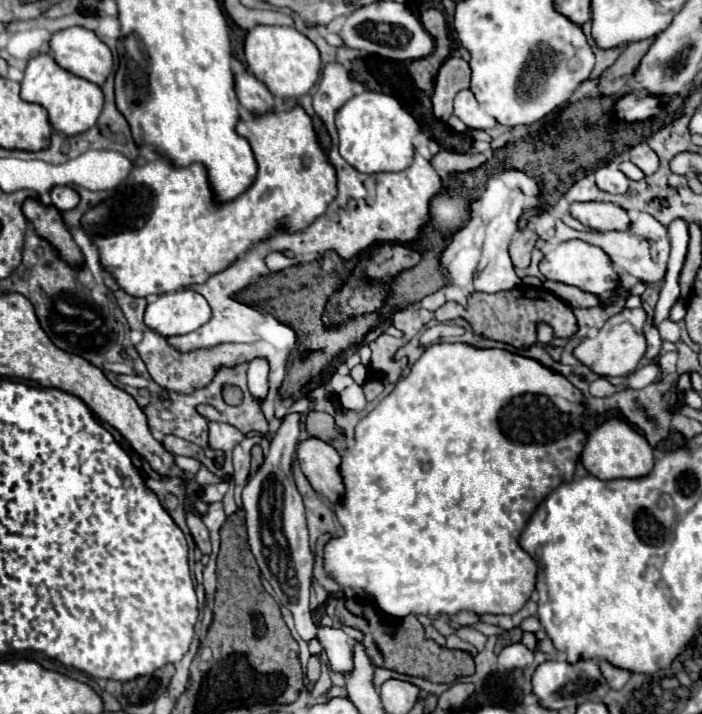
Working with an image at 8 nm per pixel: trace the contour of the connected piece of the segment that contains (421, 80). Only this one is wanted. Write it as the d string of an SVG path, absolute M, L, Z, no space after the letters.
M427 29L431 33L431 37L435 39L435 51L429 55L429 57L423 57L423 59L415 59L411 61L409 65L409 73L415 81L415 85L423 91L431 91L433 89L433 79L435 79L435 73L439 71L441 63L447 59L449 55L449 41L437 41L437 29Z

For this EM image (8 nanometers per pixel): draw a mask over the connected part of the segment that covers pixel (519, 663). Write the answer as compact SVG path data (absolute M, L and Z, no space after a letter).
M513 643L507 645L499 653L499 669L513 671L513 669L523 669L533 663L533 653L523 645L523 643Z

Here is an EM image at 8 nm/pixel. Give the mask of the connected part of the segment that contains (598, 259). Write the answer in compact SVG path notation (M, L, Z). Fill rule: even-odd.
M579 239L565 241L565 243L557 245L555 249L547 251L545 257L543 257L543 261L539 263L539 269L541 269L541 273L547 279L569 283L569 285L575 285L575 287L579 287L583 291L599 295L603 303L611 303L613 297L615 297L617 273L615 273L611 261L607 261L607 255L599 247L589 245L585 241L579 241Z

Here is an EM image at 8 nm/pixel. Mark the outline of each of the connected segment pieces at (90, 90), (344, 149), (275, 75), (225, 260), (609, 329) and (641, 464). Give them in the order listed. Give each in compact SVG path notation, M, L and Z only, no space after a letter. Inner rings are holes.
M35 55L29 59L25 67L25 77L21 81L21 99L27 103L41 105L47 111L51 127L67 137L91 129L91 125L97 123L97 117L103 109L101 89L95 83L61 69L51 55Z
M363 91L343 103L335 113L335 127L339 135L339 155L361 173L407 169L415 151L411 141L421 131L413 115L409 115L395 97L375 91Z
M257 25L245 35L245 61L247 69L281 99L297 99L315 85L321 71L321 57L317 47L293 27L267 27Z
M293 105L289 111L267 115L249 113L241 117L237 133L251 143L255 161L259 165L257 179L237 199L223 205L213 203L207 171L203 169L203 165L193 163L189 167L171 167L167 159L157 157L153 161L147 161L145 165L133 167L127 181L109 199L83 213L81 229L95 243L101 267L117 279L119 287L127 295L161 295L177 291L181 287L203 283L211 277L211 273L219 273L219 269L231 265L241 251L249 249L249 243L267 239L273 229L303 229L311 221L315 221L315 217L325 213L327 205L337 195L335 169L329 165L327 155L317 143L311 119L299 105Z
M623 309L621 313L611 317L595 337L585 337L573 349L573 355L601 377L625 377L637 367L637 363L645 353L645 337L643 337L645 321L647 315L643 309Z
M607 417L599 427L595 427L587 435L587 441L583 447L583 457L581 457L583 467L591 475L595 475L603 481L619 479L619 477L639 477L639 475L651 471L653 461L655 461L653 449L647 443L647 439L639 431L635 431L635 427L631 427L627 421L621 421L617 417Z

